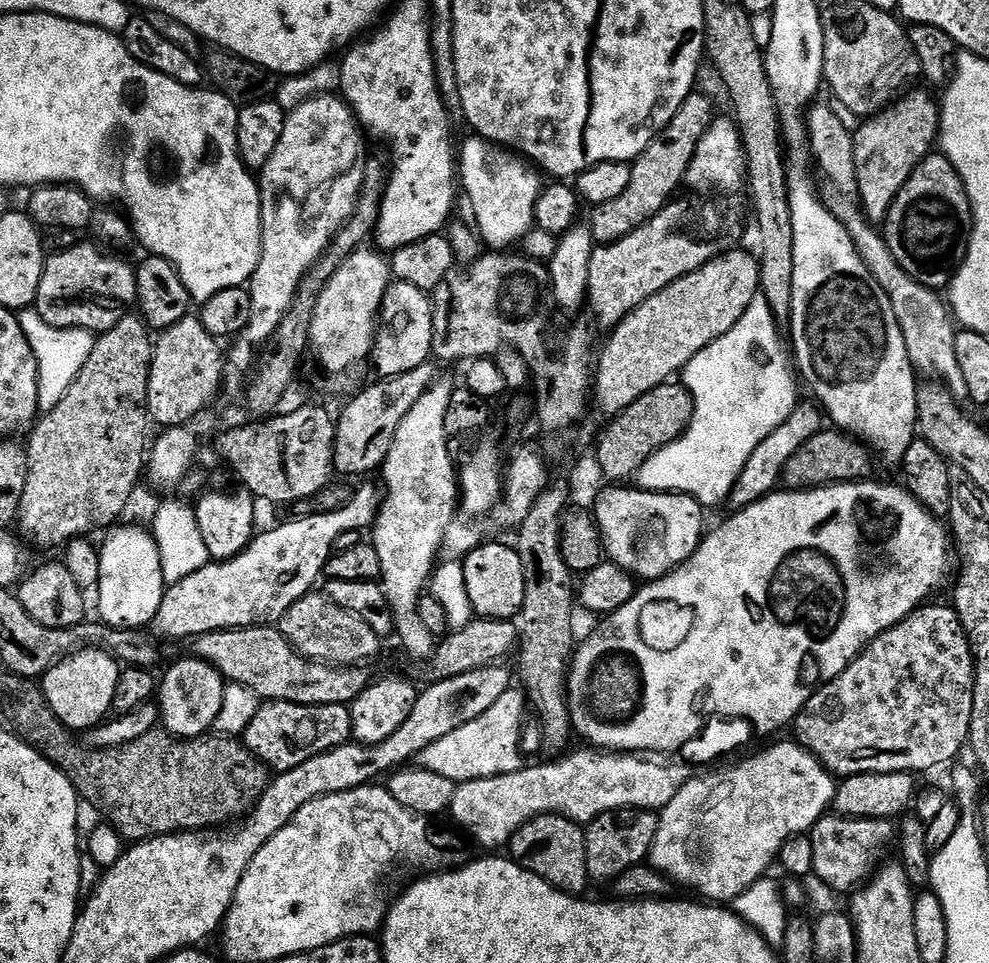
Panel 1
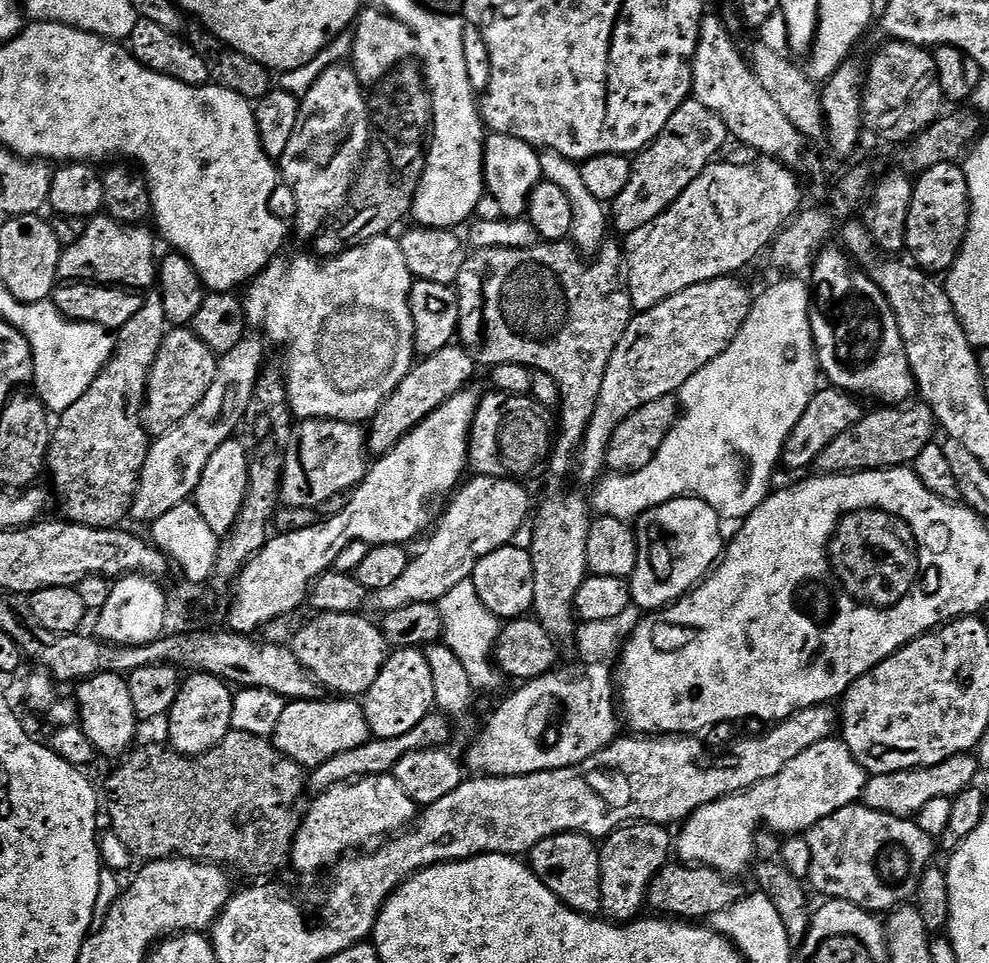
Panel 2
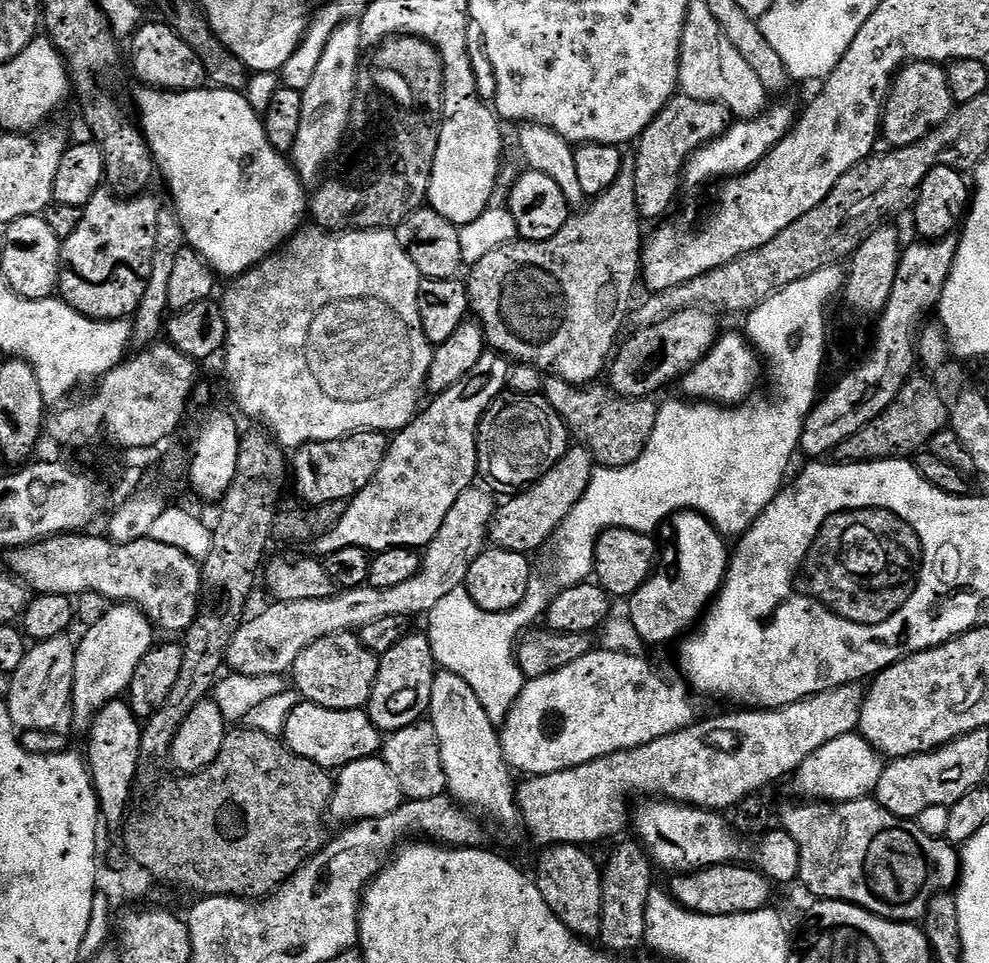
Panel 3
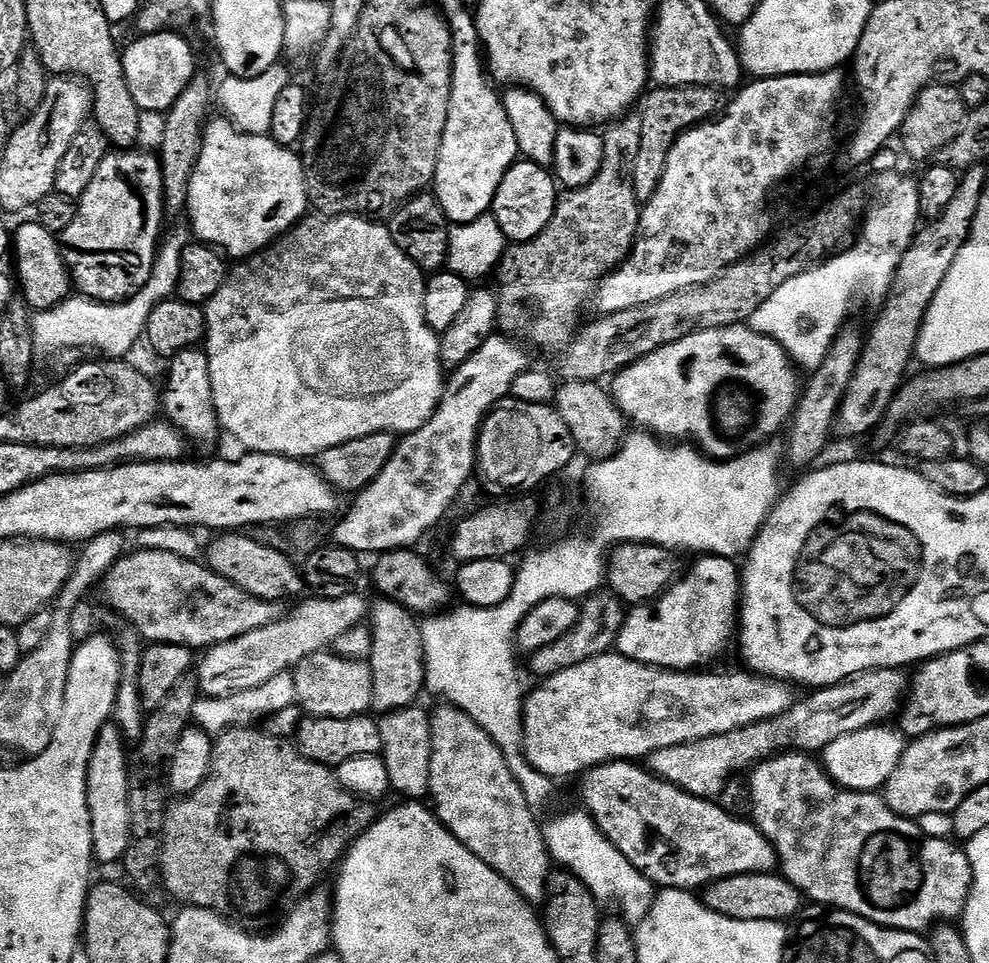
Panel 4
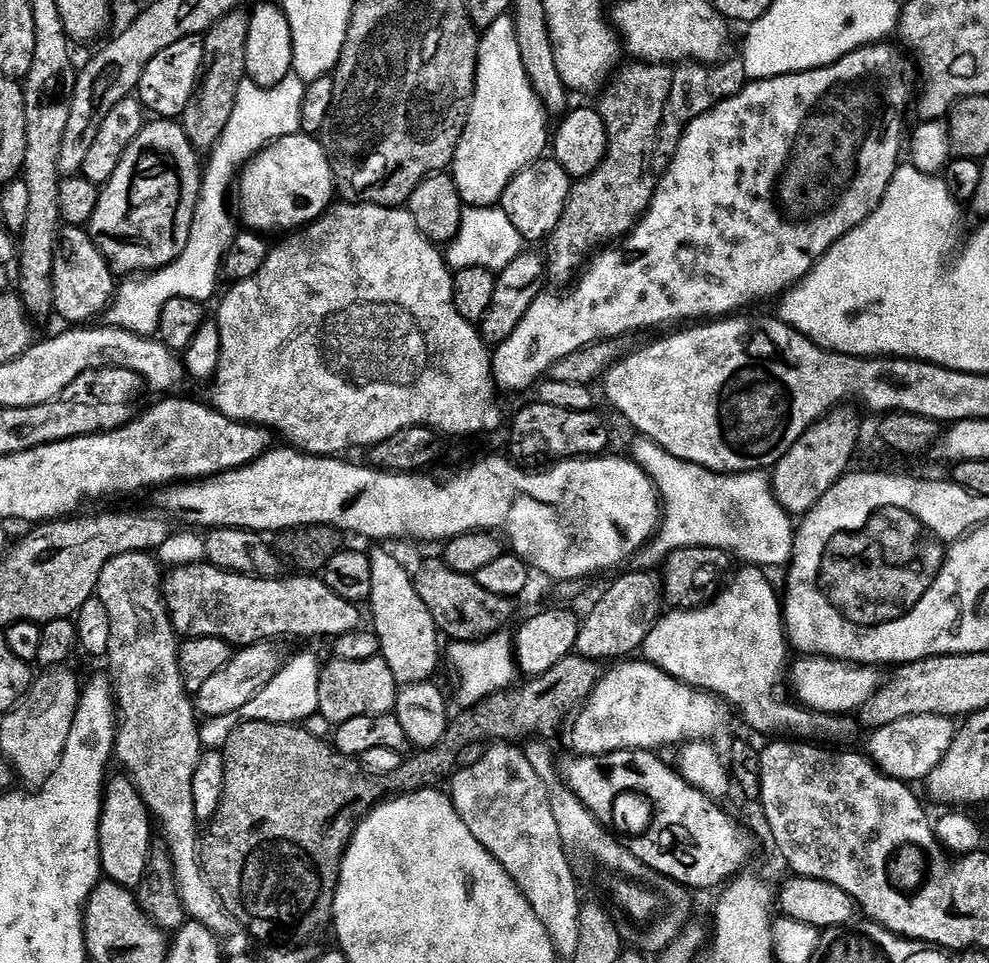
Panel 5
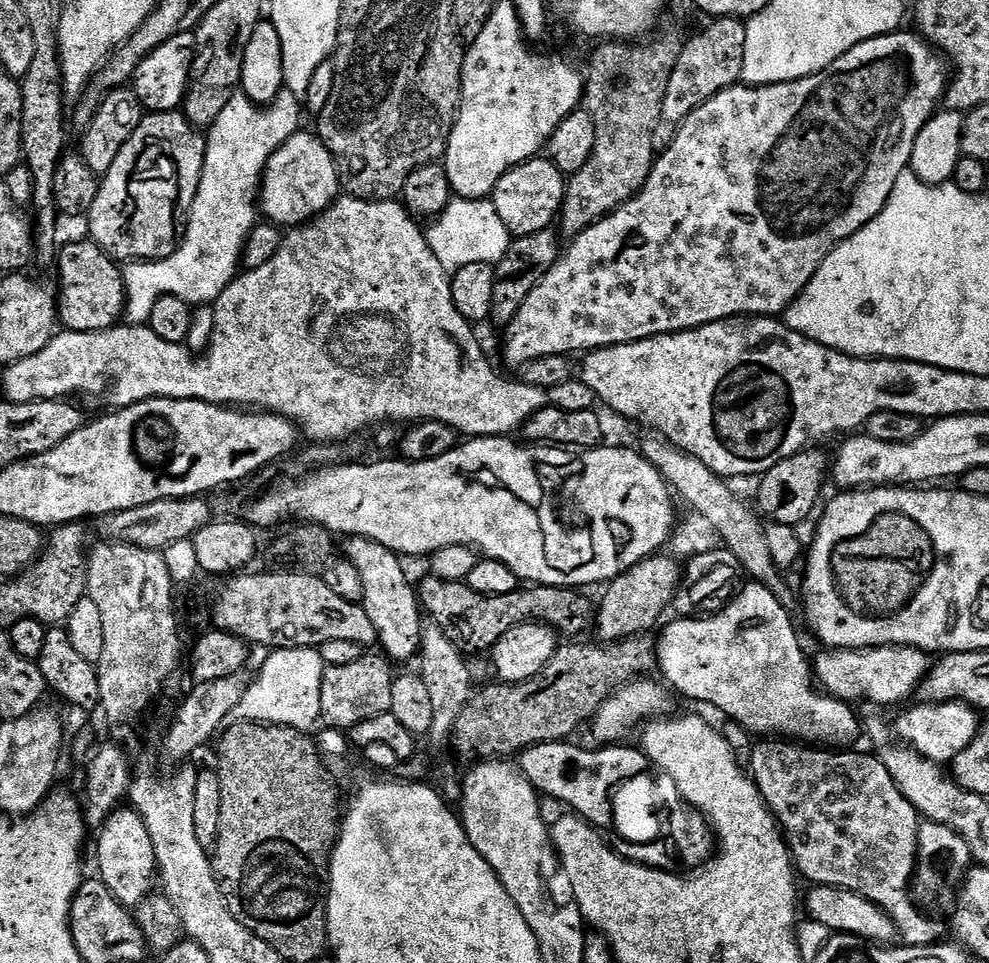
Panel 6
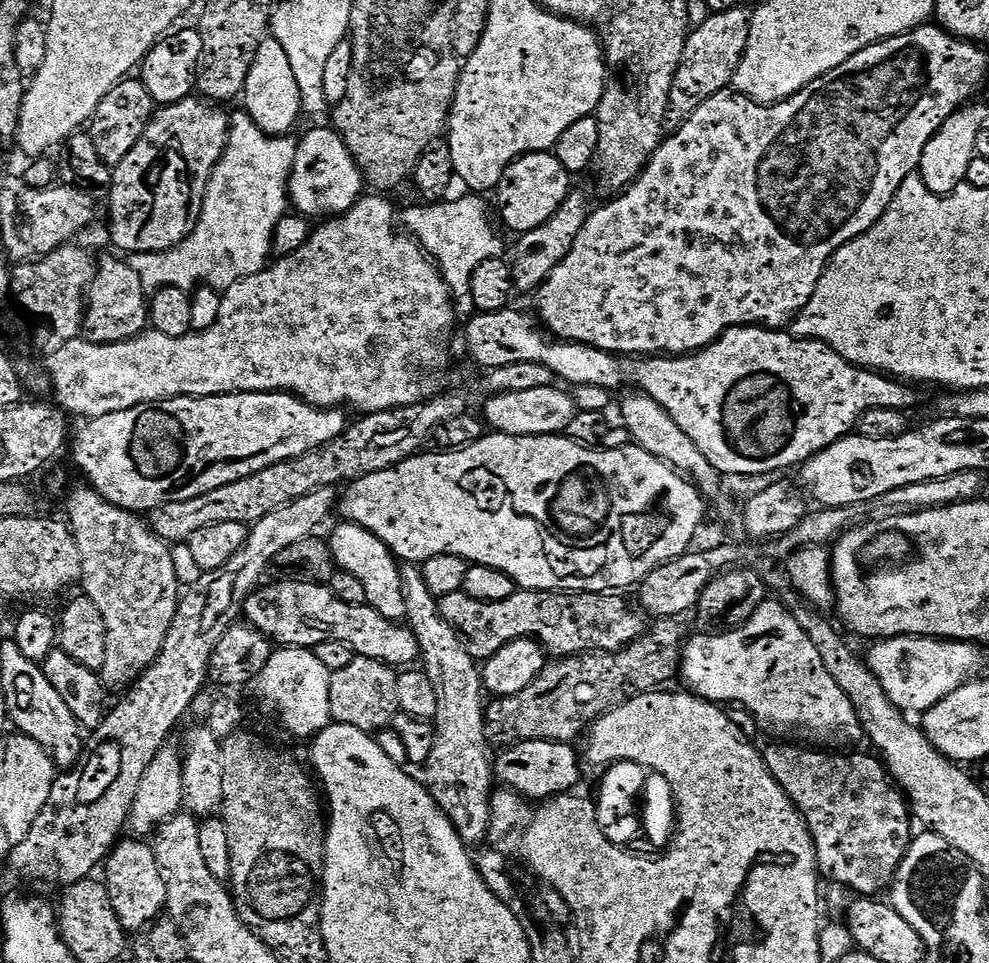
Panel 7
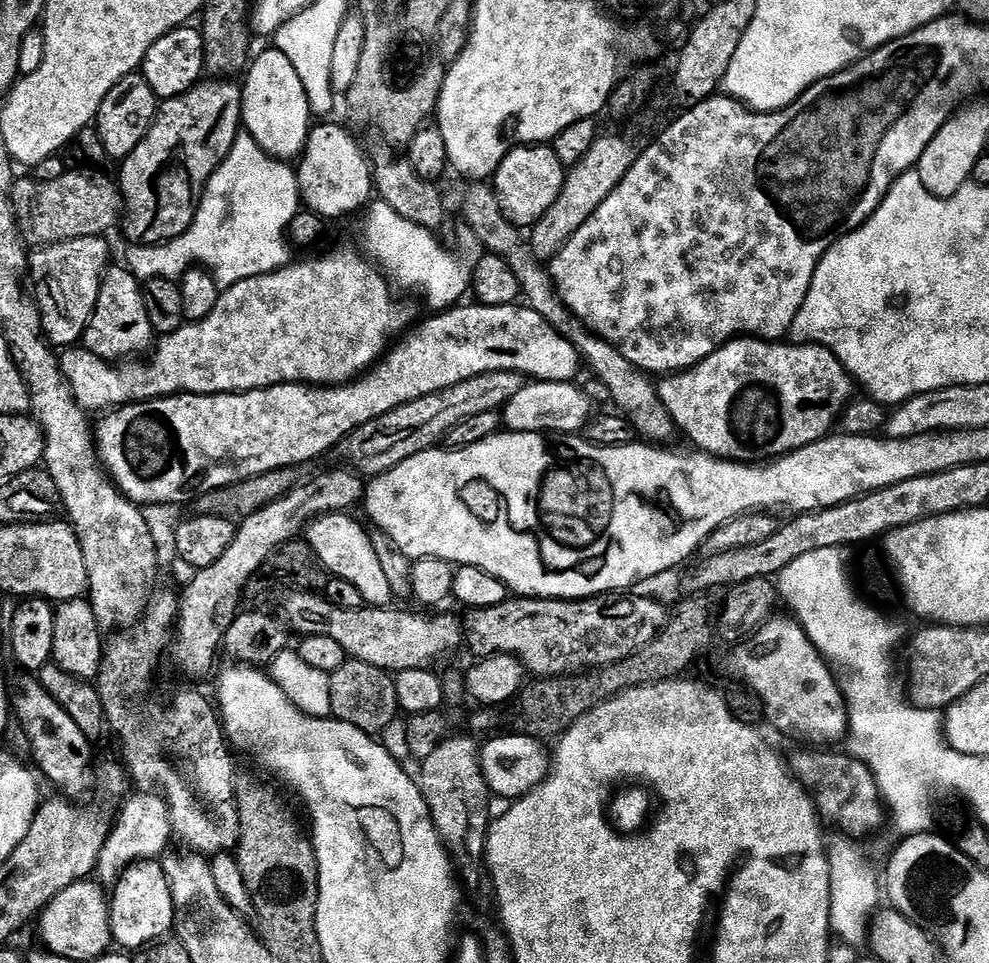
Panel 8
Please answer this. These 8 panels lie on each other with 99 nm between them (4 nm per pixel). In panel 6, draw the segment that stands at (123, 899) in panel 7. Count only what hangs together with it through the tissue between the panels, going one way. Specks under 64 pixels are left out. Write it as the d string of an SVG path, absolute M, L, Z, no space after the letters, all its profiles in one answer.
M121 806L104 823L99 831L100 845L96 856L100 859L99 879L112 892L112 897L129 910L135 910L143 901L153 895L152 883L157 883L156 851L150 842L150 830L139 812L131 806Z

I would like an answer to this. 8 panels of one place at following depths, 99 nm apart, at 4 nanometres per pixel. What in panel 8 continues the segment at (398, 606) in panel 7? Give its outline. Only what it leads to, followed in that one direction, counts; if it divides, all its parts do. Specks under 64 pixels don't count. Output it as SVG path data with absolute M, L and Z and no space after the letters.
M329 512L327 516L318 516L311 521L306 528L306 543L314 550L314 554L319 558L320 564L337 580L350 582L350 586L358 589L358 594L362 594L365 605L373 608L387 608L393 603L392 587L386 578L386 573L382 571L382 562L378 562L378 554L372 545L370 532L367 532L352 514L342 512Z

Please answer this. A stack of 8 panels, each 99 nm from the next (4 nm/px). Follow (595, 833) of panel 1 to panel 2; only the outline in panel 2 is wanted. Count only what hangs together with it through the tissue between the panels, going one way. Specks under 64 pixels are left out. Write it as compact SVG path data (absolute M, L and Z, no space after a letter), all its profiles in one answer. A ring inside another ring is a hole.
M633 822L621 824L599 845L600 912L613 922L635 920L646 904L646 889L654 874L661 872L670 860L672 840L663 824ZM669 852L669 856L668 856Z

